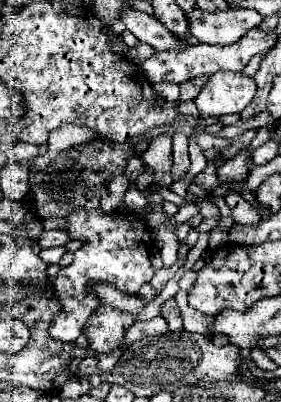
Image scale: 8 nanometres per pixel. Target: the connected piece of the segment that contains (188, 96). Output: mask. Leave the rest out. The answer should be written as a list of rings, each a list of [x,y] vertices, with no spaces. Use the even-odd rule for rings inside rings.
[[[196,77],[196,79],[190,79],[188,83],[182,83],[180,85],[180,101],[192,101],[192,99],[196,99],[196,95],[204,87],[206,79],[208,77]]]

